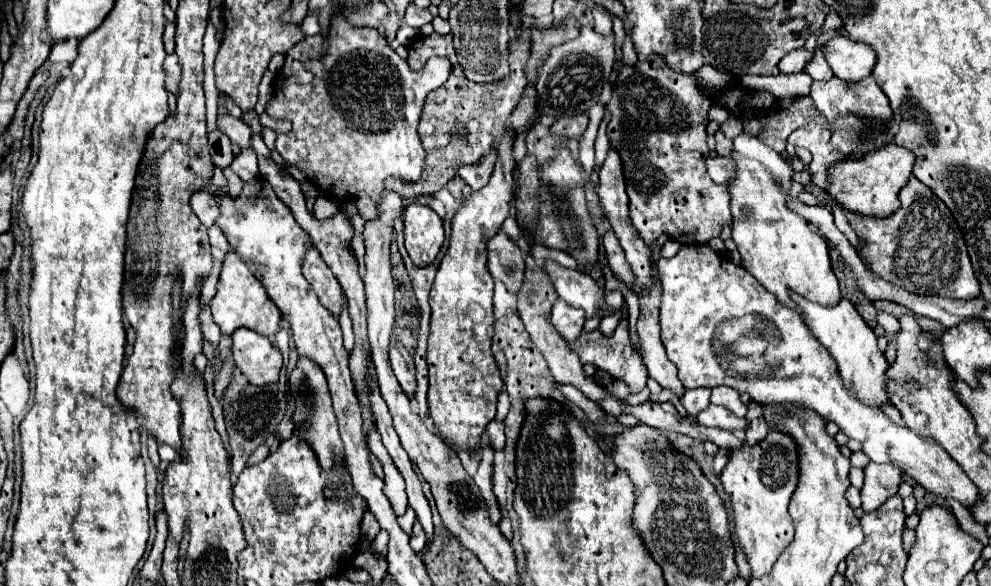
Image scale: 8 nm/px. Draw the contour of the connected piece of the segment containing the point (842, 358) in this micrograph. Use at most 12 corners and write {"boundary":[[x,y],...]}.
{"boundary":[[842,299],[792,301],[832,353],[844,387],[874,409],[892,405],[890,367],[874,331]]}

